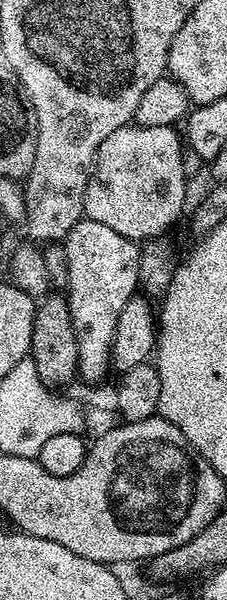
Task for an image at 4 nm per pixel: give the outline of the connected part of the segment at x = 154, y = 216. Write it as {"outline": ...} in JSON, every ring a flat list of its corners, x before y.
{"outline":[[136,123,113,131,95,156,91,178,83,196,86,220,105,223,130,241,146,243,159,239,183,213,187,201,187,169,183,166,185,145,172,126,147,127]]}

